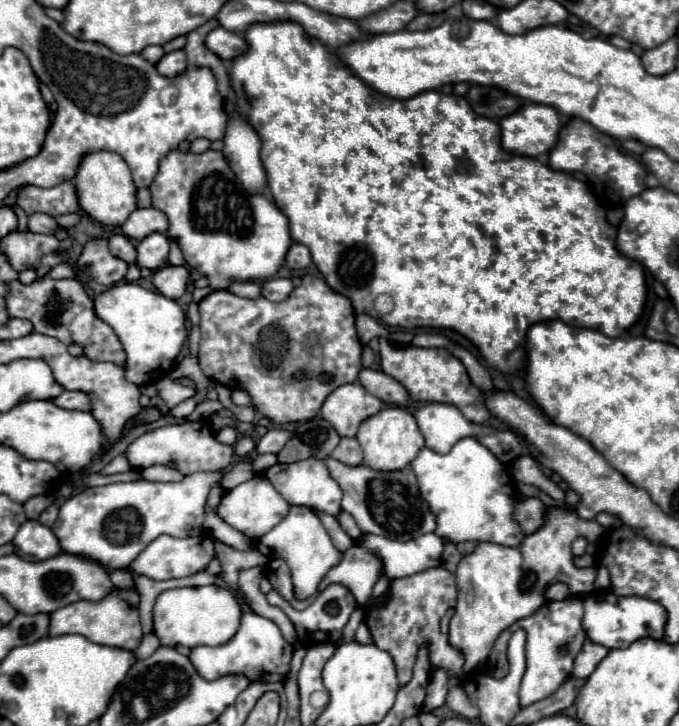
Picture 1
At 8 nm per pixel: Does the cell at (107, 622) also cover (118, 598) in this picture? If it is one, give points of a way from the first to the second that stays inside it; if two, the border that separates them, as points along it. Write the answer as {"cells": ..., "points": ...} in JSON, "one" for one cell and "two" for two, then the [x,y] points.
{"cells":"one","points":[[107,610]]}

